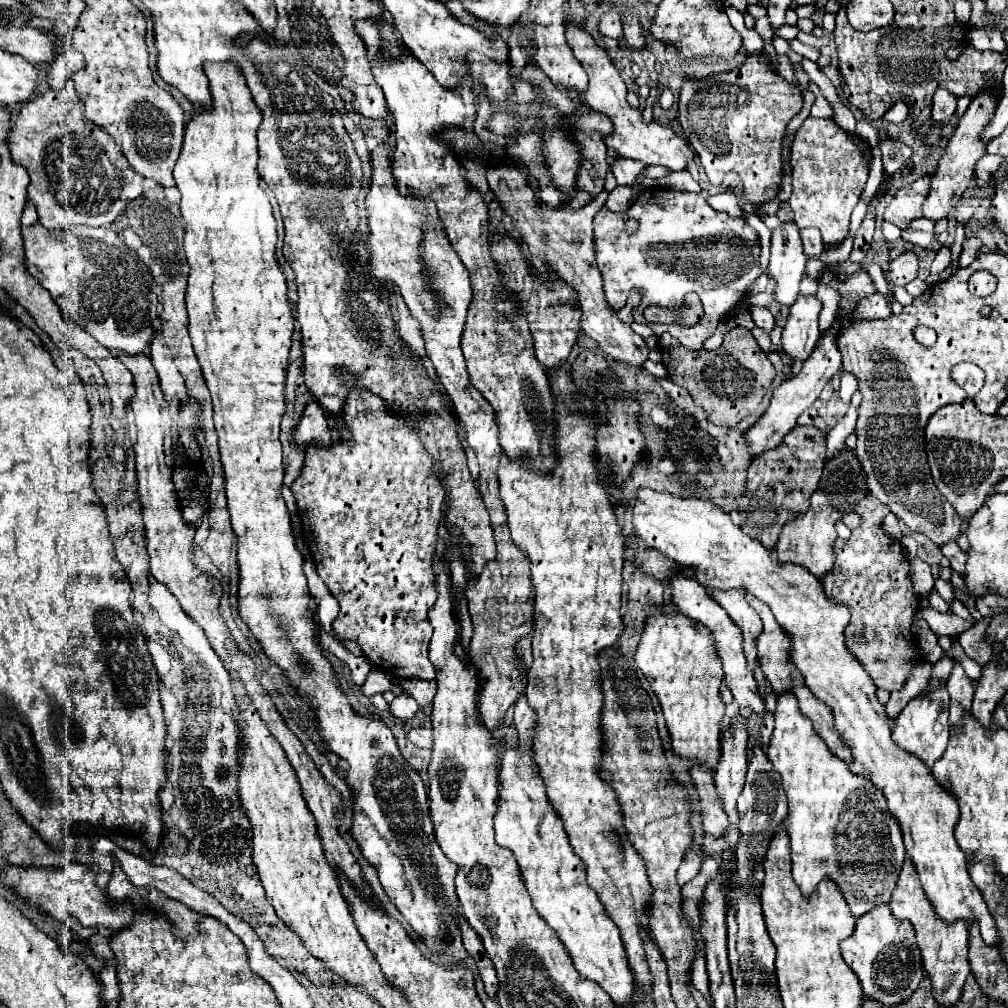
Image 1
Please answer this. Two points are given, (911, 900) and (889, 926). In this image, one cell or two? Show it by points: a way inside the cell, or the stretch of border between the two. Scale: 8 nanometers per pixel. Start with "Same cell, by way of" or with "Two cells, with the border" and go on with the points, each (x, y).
Two cells, with the border (889, 904), (893, 916), (901, 920), (908, 920), (909, 924), (913, 925), (913, 930), (916, 932), (917, 948), (920, 948), (921, 964), (924, 969)

